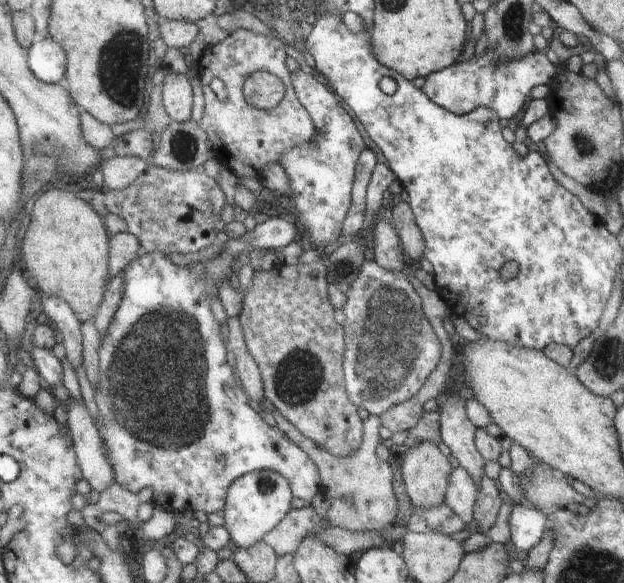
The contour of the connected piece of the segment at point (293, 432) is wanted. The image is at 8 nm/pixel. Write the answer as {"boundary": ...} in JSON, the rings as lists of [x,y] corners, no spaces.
{"boundary":[[[277,409],[272,412],[277,422],[276,427],[282,430],[289,439],[302,448],[318,467],[321,473],[321,490],[323,495],[335,500],[329,509],[328,522],[332,527],[341,527],[348,531],[371,531],[379,533],[385,526],[389,526],[397,514],[397,500],[391,486],[391,468],[388,462],[381,462],[375,456],[375,448],[381,444],[379,428],[381,419],[377,415],[365,415],[365,439],[362,446],[350,457],[338,457],[329,450],[316,445],[309,437],[305,436],[295,425],[286,419]]]}

